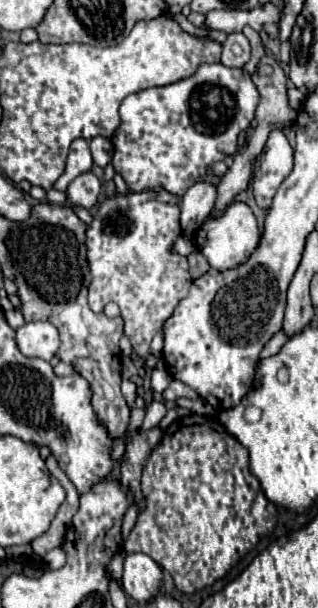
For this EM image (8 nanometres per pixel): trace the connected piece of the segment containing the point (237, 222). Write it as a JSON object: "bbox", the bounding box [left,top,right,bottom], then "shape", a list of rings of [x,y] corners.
{"bbox":[194,203,260,271],"shape":[[[232,203],[220,219],[208,217],[208,221],[194,233],[198,251],[208,259],[210,267],[216,271],[228,271],[244,265],[260,243],[260,231],[252,209],[244,203]]]}

